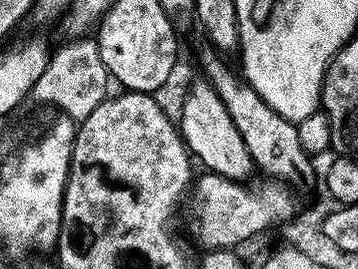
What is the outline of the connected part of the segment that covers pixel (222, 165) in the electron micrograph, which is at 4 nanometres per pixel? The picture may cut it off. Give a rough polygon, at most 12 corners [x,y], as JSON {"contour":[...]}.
{"contour":[[211,82],[183,97],[177,128],[208,173],[246,182],[255,161]]}

